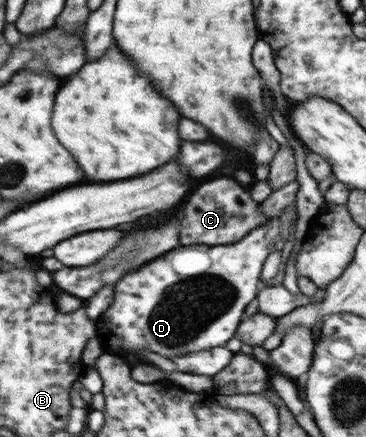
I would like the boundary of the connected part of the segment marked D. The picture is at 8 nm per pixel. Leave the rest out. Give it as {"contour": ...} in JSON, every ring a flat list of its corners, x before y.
{"contour":[[270,219,264,227,260,227,255,231,252,231,248,237,244,238,243,241,234,244,227,245,216,245,210,247,207,244,203,245,186,245,178,247,152,262,148,262,146,266,140,268,140,272,134,272,134,274,128,274,127,278,124,278,116,286,116,300,113,302,113,306,104,314,104,320,98,321,98,328,100,334,97,338,103,345,105,353,120,354,122,352,122,342,128,350,128,352,140,354,140,352,156,352,169,359,178,358,178,356,186,356,186,354,192,354,192,352,206,352,206,350,214,350,218,346,226,346,232,338,238,336,240,325,246,318,246,308,258,299,260,290,262,289,262,272,264,264,267,262,268,256,271,256,273,252,279,249,278,236,280,235,280,219]]}

